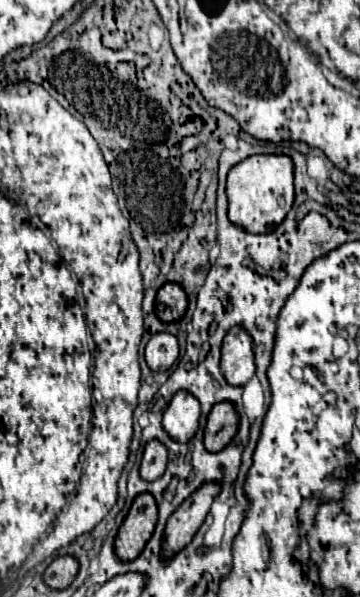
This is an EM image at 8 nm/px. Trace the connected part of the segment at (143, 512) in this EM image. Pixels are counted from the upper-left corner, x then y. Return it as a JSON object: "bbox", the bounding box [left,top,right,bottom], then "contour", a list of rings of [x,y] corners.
{"bbox":[116,492,158,560],"contour":[[[150,492],[138,494],[132,502],[132,508],[122,522],[116,536],[116,556],[120,560],[134,560],[150,540],[154,526],[158,522],[158,506]]]}

